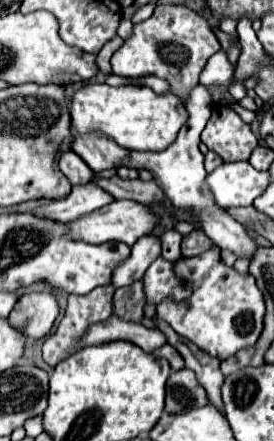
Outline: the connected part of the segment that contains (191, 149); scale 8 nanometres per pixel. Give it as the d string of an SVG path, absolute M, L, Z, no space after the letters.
M197 85L193 91L191 91L191 97L187 101L187 111L189 111L189 119L187 123L181 127L177 139L167 147L163 149L161 153L141 153L141 151L131 151L127 155L127 159L123 159L125 167L131 167L131 169L147 169L153 173L153 179L157 181L157 185L163 189L165 197L173 203L173 207L177 209L183 209L183 211L189 211L191 215L197 215L193 219L197 219L195 223L203 229L203 233L215 243L219 245L221 249L229 249L233 251L237 257L249 257L253 259L253 253L257 249L257 245L253 243L253 239L247 235L245 227L241 227L241 223L233 221L225 209L221 209L209 187L205 185L205 167L203 167L203 153L199 151L199 135L205 127L205 123L209 121L209 115L211 115L211 95L209 95L209 89L203 87L203 85Z

